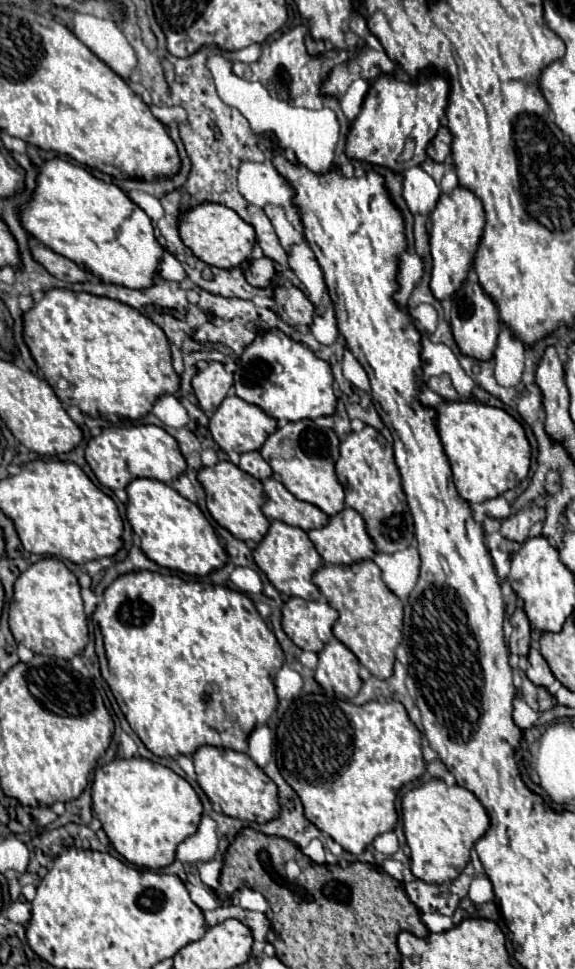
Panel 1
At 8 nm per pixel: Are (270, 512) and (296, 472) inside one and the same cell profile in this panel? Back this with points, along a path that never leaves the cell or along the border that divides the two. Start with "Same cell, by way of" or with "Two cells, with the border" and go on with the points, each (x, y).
Two cells, with the border (275, 477), (281, 480), (281, 483), (297, 499), (311, 503), (311, 505), (316, 505), (323, 513), (330, 516)

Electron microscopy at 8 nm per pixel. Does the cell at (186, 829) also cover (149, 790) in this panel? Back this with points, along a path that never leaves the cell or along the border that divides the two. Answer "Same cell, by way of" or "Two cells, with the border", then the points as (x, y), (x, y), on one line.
Same cell, by way of (160, 817)

